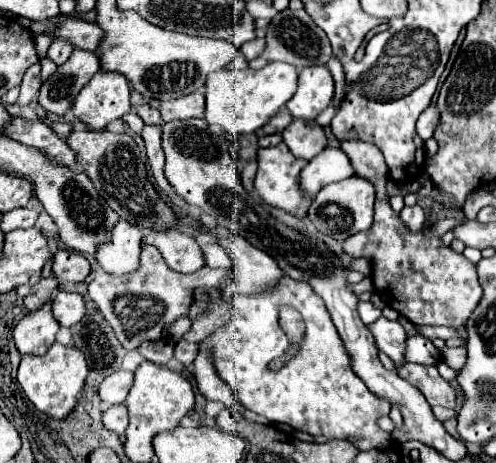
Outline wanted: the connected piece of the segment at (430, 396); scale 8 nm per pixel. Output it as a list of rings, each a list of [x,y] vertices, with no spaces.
[[[405,364],[399,370],[399,376],[411,382],[431,406],[445,406],[457,408],[457,390],[441,378],[435,366],[425,364]]]

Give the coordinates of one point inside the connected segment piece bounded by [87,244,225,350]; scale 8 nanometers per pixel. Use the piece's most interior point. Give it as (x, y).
(139, 306)

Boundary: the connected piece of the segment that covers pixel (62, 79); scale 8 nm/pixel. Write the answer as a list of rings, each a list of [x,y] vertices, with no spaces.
[[[73,50],[69,62],[57,68],[57,72],[41,86],[39,104],[55,114],[63,116],[71,106],[77,94],[87,86],[87,82],[99,72],[99,58],[93,52]]]

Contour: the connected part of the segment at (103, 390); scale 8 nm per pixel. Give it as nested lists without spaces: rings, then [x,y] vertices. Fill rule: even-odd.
[[[113,372],[111,376],[107,376],[101,386],[99,386],[99,398],[107,404],[107,406],[115,406],[115,404],[123,404],[129,388],[133,382],[133,372]]]

